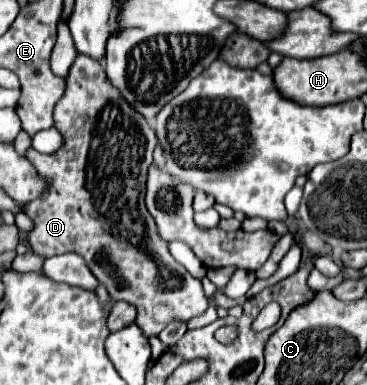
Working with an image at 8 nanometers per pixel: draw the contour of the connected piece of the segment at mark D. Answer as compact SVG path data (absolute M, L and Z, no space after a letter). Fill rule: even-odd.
M79 54L65 80L67 90L55 106L55 128L65 138L63 148L53 154L41 154L33 148L27 152L29 162L39 170L39 174L51 180L51 188L43 198L19 204L21 212L33 220L33 230L27 236L29 246L43 258L65 252L79 254L113 300L125 300L137 308L135 324L143 330L143 334L147 338L159 336L159 332L173 320L189 322L191 318L201 316L209 308L209 300L203 292L201 280L193 278L179 262L175 262L167 242L161 240L157 232L153 216L149 216L149 210L145 208L147 168L153 162L157 136L147 120L123 100L117 88L109 84L97 60Z

